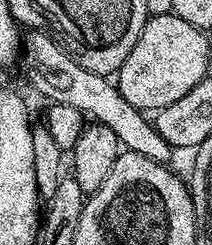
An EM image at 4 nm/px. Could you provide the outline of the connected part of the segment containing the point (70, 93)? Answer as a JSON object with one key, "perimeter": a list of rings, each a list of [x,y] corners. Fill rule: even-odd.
{"perimeter":[[[32,29],[22,39],[22,63],[28,66],[28,79],[32,87],[40,95],[48,98],[49,104],[61,103],[74,105],[80,114],[89,120],[114,129],[121,144],[134,153],[142,153],[142,157],[150,157],[150,161],[168,165],[173,161],[174,148],[158,133],[155,126],[146,120],[145,112],[139,111],[126,97],[122,97],[119,86],[109,76],[90,73],[81,63],[69,55],[47,31]]]}

